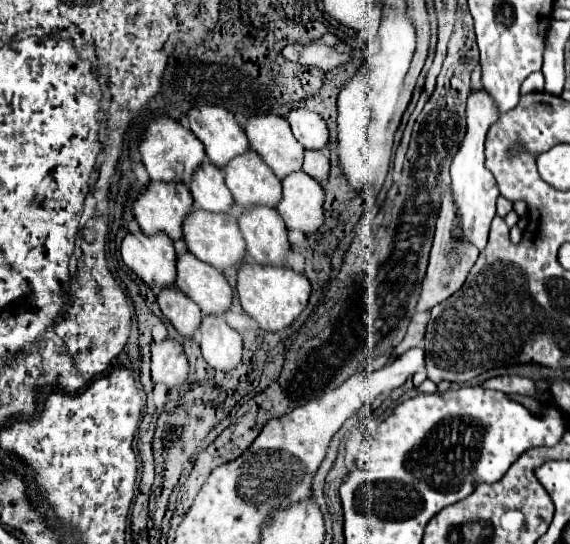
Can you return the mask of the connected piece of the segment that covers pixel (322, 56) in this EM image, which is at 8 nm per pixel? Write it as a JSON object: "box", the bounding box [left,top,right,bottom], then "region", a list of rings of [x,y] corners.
{"box":[283,33,349,71],"region":[[[325,33],[317,41],[287,45],[283,49],[283,55],[289,61],[305,65],[305,67],[317,67],[321,71],[331,71],[331,69],[335,69],[335,67],[349,61],[347,51],[337,53],[337,45],[341,45],[341,41],[335,35]]]}

